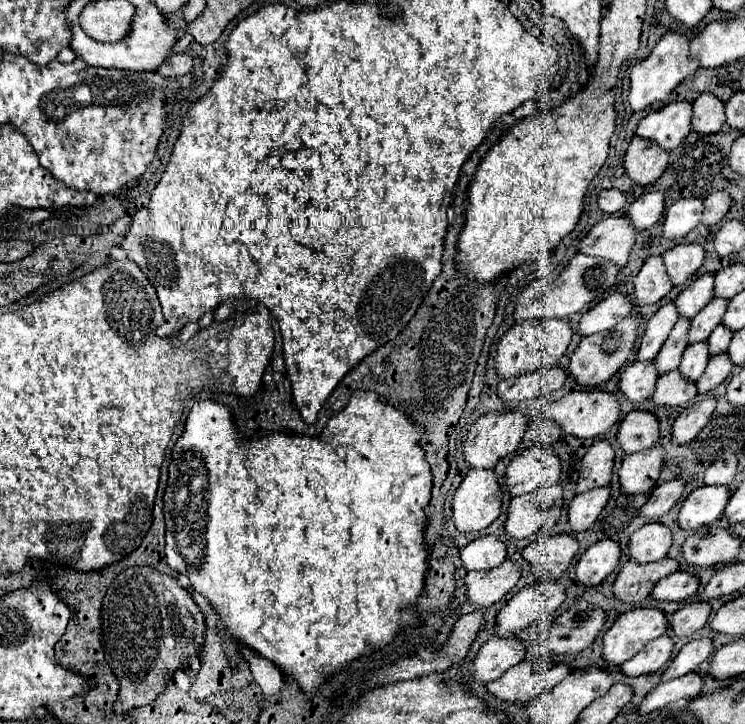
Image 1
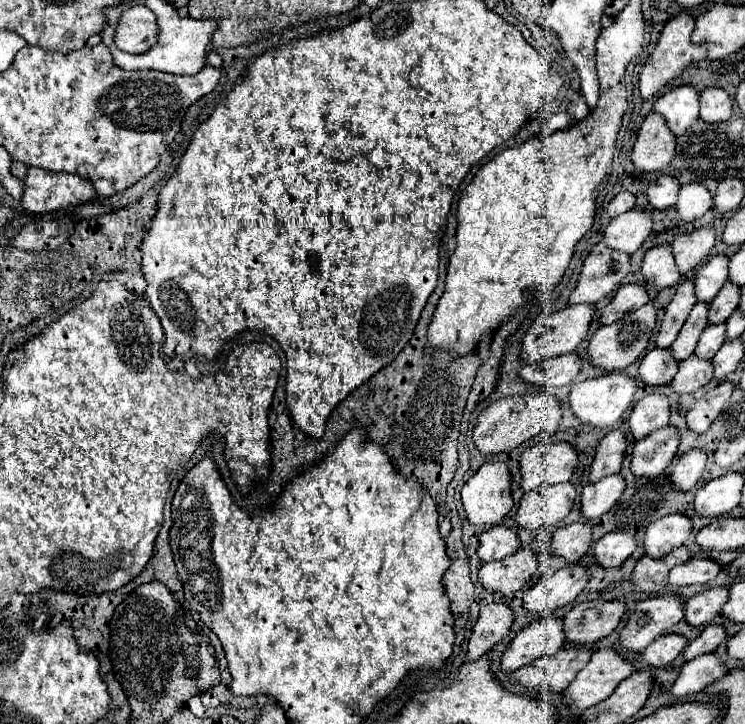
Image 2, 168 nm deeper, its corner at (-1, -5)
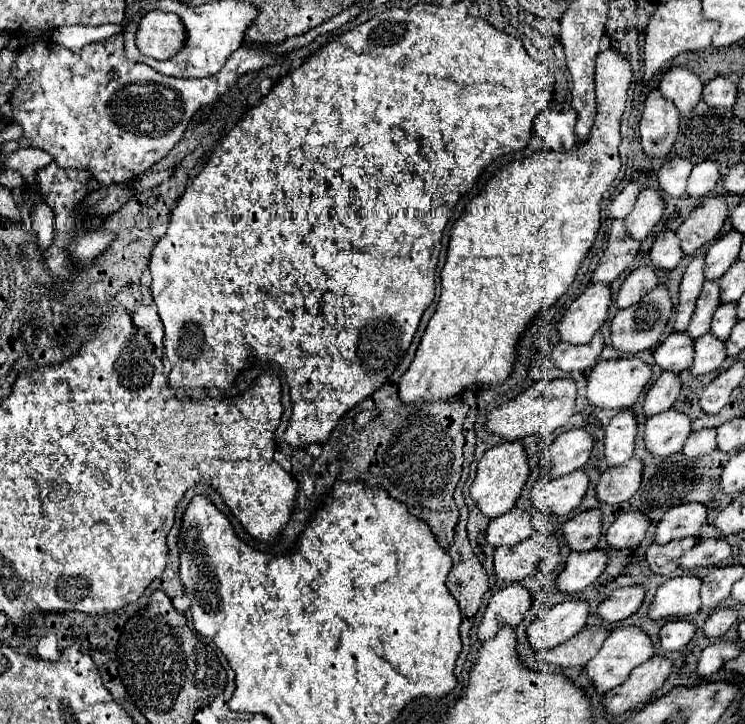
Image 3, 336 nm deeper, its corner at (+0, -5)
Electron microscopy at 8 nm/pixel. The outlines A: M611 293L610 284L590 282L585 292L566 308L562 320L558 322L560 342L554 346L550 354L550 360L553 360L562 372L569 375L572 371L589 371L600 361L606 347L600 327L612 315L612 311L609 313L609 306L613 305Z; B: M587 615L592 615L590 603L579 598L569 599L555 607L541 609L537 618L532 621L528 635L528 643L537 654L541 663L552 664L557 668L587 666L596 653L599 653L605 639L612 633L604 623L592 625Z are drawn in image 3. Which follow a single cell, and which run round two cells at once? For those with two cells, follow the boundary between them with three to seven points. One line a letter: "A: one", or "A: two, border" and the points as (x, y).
A: two, border (599, 332), (597, 331), (587, 343), (573, 344), (562, 339), (560, 340)
B: two, border (589, 622), (568, 639), (537, 654)

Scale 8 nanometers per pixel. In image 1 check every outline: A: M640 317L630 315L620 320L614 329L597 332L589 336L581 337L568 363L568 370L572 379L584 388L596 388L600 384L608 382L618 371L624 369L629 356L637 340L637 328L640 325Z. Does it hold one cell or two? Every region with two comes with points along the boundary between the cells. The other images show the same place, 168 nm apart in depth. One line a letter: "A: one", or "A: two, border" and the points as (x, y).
A: one

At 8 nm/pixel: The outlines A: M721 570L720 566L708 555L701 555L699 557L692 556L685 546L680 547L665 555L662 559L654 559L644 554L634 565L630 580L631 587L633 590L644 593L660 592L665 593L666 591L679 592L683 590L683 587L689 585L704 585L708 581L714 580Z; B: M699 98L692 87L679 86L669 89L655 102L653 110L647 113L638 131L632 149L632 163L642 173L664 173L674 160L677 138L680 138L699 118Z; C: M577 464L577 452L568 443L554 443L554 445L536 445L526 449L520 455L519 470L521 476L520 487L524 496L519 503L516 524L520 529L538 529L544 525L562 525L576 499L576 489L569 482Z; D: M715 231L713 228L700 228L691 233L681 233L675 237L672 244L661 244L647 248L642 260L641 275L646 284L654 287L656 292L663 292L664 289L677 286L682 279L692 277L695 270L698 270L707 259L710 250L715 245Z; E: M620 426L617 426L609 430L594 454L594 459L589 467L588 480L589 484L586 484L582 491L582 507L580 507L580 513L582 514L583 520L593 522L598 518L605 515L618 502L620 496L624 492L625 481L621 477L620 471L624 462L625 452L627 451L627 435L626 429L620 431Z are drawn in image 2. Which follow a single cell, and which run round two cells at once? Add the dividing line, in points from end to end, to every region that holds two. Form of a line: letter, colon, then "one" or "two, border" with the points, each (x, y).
A: two, border (691, 558), (681, 564), (677, 564), (669, 571), (666, 584), (668, 590)
B: two, border (653, 109), (665, 121), (669, 130), (677, 137)
C: two, border (568, 482), (543, 483), (524, 492)
D: two, border (671, 244), (675, 267), (682, 278)
E: two, border (619, 474), (609, 474), (589, 484)

